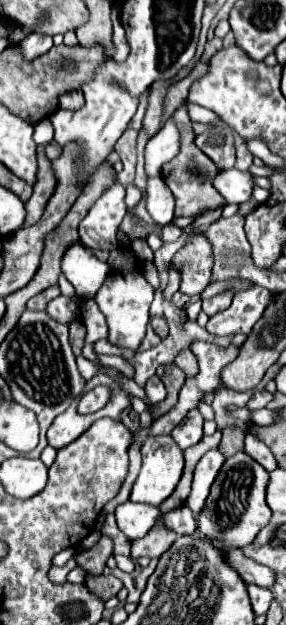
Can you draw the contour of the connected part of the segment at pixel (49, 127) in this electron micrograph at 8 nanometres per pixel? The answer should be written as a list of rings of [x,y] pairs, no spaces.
[[[47,118],[35,124],[35,132],[33,132],[33,140],[35,140],[35,144],[39,144],[39,146],[41,146],[41,144],[49,144],[53,138],[53,124],[51,124]]]

